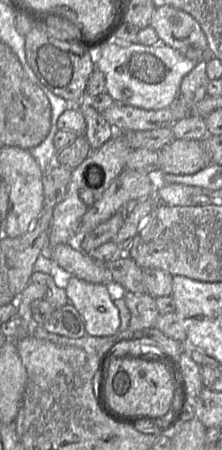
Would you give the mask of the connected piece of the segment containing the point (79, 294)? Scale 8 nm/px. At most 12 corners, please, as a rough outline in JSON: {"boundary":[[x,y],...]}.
{"boundary":[[72,276],[65,292],[86,334],[119,332],[112,287]]}

